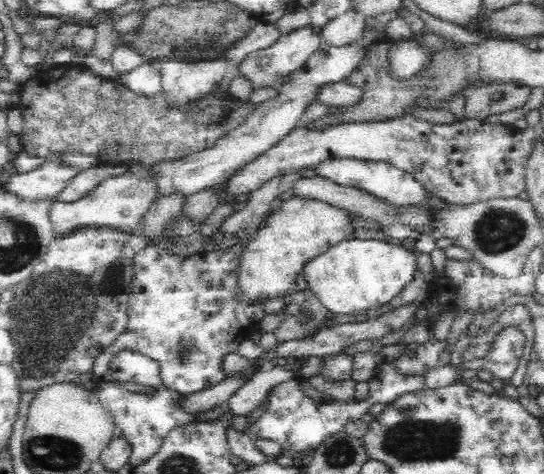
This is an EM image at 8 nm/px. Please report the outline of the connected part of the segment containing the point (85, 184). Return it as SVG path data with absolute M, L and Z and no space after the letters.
M126 164L123 165L104 165L100 167L82 170L76 174L66 185L62 192L58 193L56 200L62 202L74 202L84 198L103 178L104 176L116 176L116 174L127 173L129 170Z

